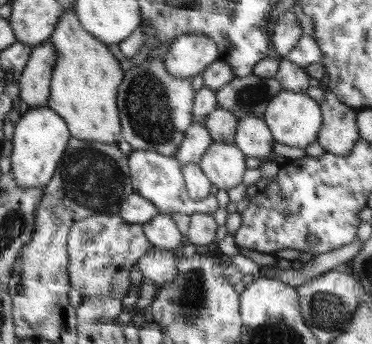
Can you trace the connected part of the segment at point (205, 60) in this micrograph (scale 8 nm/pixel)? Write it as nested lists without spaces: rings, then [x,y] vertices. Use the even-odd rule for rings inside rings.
[[[188,33],[177,37],[162,56],[165,71],[174,78],[194,78],[202,74],[217,60],[216,43],[200,33]]]

